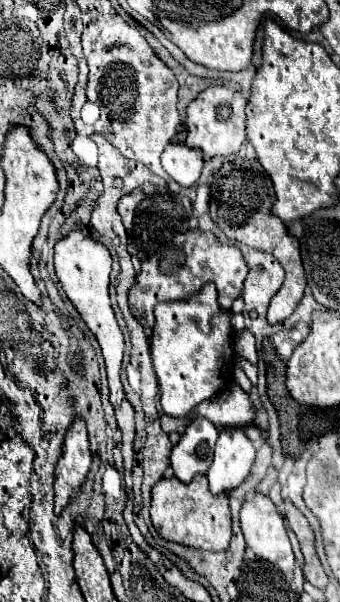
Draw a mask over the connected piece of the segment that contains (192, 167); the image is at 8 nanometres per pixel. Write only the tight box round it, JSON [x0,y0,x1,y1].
[162,145,202,187]

